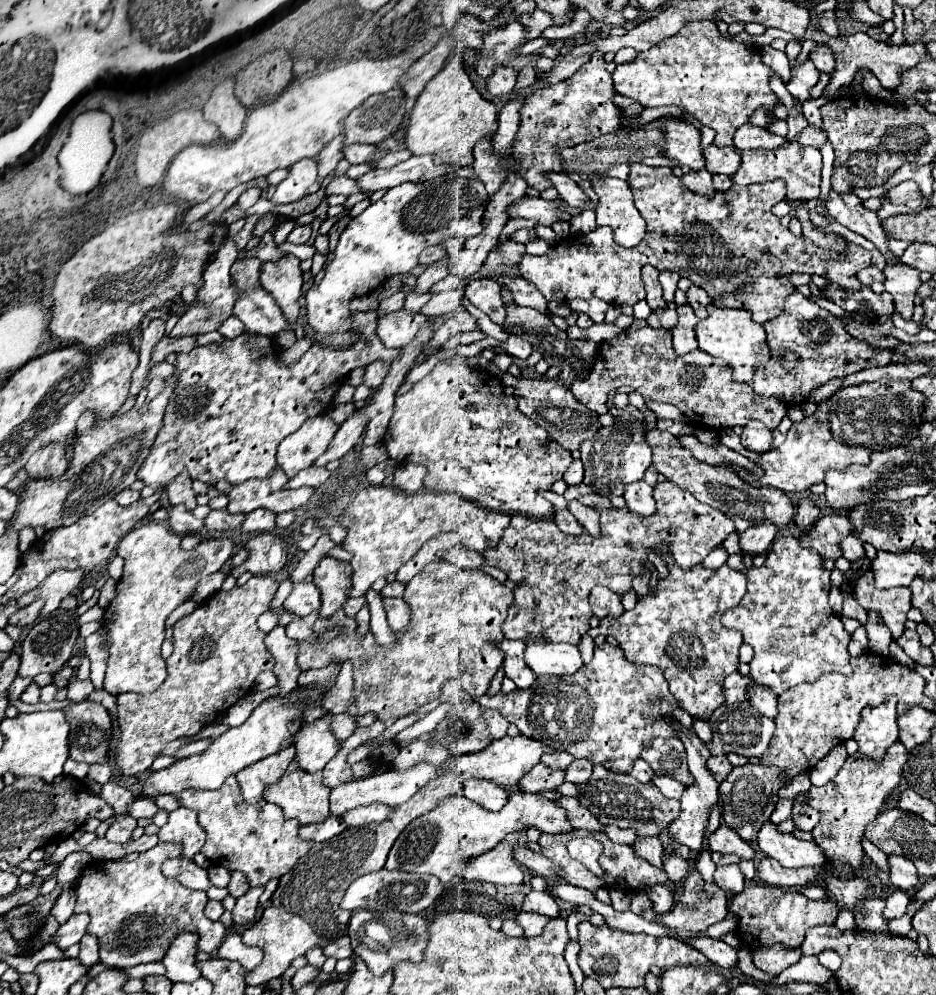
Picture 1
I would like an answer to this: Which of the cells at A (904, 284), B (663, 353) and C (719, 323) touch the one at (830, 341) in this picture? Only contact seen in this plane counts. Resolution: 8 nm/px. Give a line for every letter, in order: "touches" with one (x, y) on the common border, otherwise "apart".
A: apart
B: touches (767, 396)
C: touches (769, 350)

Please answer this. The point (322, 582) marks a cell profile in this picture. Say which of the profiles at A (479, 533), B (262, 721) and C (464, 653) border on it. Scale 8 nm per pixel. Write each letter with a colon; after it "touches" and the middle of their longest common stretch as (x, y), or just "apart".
A: touches (351, 578)
B: apart
C: touches (331, 615)

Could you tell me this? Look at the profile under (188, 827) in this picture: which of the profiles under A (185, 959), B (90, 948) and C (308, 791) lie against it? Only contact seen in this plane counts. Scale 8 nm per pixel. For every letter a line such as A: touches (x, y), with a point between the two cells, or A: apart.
A: apart
B: apart
C: apart

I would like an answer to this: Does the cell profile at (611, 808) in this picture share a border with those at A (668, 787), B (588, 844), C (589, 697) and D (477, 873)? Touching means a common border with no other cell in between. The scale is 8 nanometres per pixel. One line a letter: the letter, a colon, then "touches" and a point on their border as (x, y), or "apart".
A: touches (662, 793)
B: apart
C: touches (611, 769)
D: apart

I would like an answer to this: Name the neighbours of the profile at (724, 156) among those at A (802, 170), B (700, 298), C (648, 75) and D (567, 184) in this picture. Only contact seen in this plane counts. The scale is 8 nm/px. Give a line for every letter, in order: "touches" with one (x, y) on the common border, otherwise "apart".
A: touches (739, 165)
B: apart
C: touches (722, 147)
D: apart

